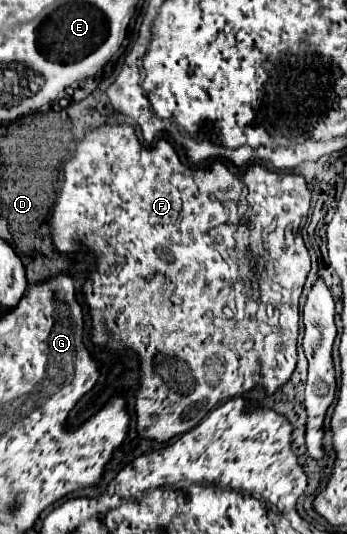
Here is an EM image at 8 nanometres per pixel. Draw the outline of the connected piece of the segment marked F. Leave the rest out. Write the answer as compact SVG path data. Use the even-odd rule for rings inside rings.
M107 125L95 129L93 133L85 135L85 141L77 145L77 153L69 165L65 165L65 185L61 189L61 197L53 209L53 241L61 253L75 253L79 243L97 255L97 271L89 277L83 285L85 301L91 307L93 315L93 343L101 347L109 347L113 353L119 351L135 351L139 353L141 361L141 387L135 395L135 409L137 409L137 431L141 437L149 437L155 441L169 441L175 435L187 433L193 429L203 417L207 417L221 401L229 401L253 389L255 385L263 385L267 395L273 395L283 383L289 381L295 363L297 363L297 340L300 333L299 300L303 293L303 285L307 273L311 269L311 257L301 237L301 227L307 223L307 211L311 203L311 193L307 183L301 175L293 173L269 173L265 175L265 185L253 187L253 199L245 197L243 191L237 191L233 183L233 173L223 163L211 163L209 167L193 167L183 165L173 145L165 139L157 141L153 147L143 147L131 125ZM243 203L249 205L249 213L243 211ZM173 297L179 297L181 303L173 303Z

